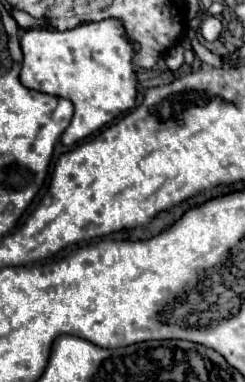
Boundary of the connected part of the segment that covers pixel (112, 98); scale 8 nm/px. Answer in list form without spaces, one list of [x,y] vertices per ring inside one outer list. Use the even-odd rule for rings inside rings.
[[[106,19],[100,23],[82,23],[68,31],[28,29],[20,45],[24,55],[20,83],[28,89],[68,99],[74,105],[72,123],[62,133],[64,145],[82,141],[134,107],[136,75],[132,69],[132,55],[136,45],[126,39],[120,21]]]

